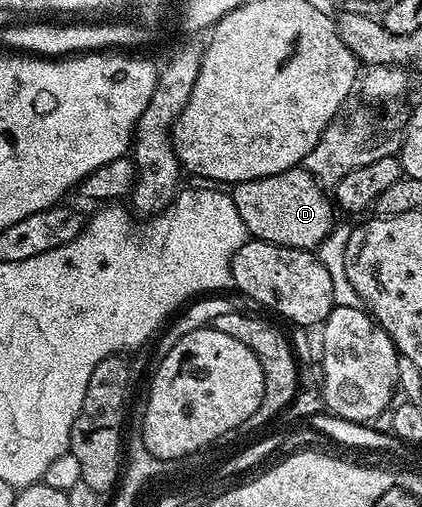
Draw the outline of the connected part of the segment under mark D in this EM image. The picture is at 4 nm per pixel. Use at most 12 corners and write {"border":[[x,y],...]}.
{"border":[[302,166],[230,189],[254,239],[318,249],[337,223]]}

